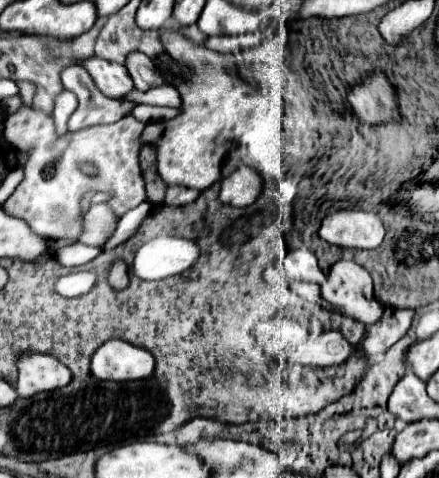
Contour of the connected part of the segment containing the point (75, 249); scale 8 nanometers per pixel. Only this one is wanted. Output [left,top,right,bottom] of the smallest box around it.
[52,243,102,267]

